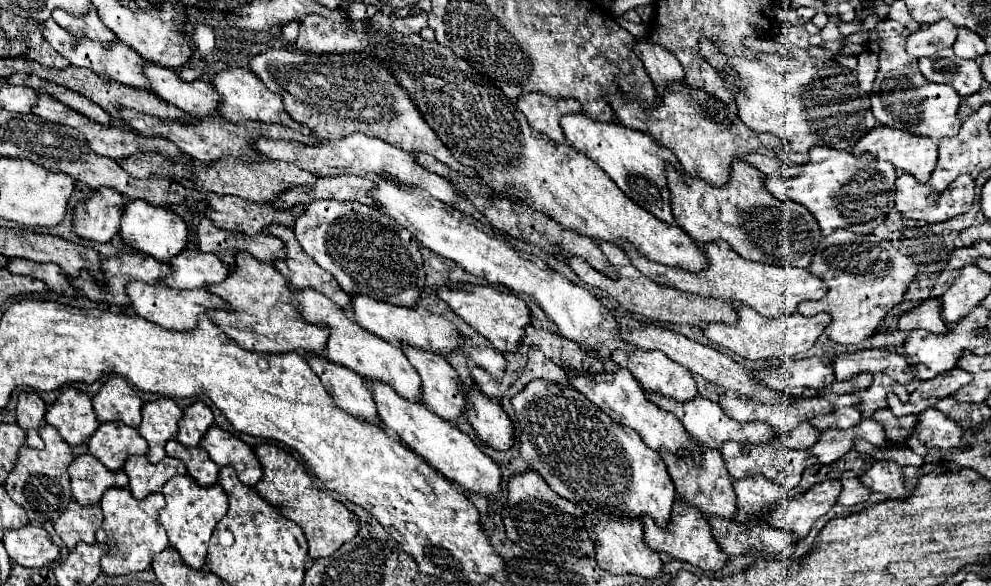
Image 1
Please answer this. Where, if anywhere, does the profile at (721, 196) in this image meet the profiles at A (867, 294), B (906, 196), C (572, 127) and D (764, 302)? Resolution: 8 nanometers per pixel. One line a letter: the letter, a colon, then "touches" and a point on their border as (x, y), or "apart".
A: touches (815, 251)
B: apart
C: touches (669, 191)
D: touches (753, 260)

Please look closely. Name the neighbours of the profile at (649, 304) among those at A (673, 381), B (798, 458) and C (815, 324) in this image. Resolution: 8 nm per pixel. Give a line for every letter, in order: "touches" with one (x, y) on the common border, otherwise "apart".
A: apart
B: apart
C: touches (726, 323)

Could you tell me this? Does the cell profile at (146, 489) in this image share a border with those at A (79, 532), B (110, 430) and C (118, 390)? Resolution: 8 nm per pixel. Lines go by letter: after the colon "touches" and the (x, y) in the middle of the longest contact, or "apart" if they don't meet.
A: apart
B: touches (132, 455)
C: apart

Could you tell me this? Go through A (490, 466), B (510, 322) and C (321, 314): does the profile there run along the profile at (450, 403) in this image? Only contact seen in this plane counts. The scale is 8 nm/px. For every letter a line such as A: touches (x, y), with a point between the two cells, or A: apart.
A: touches (435, 413)
B: apart
C: touches (415, 369)

